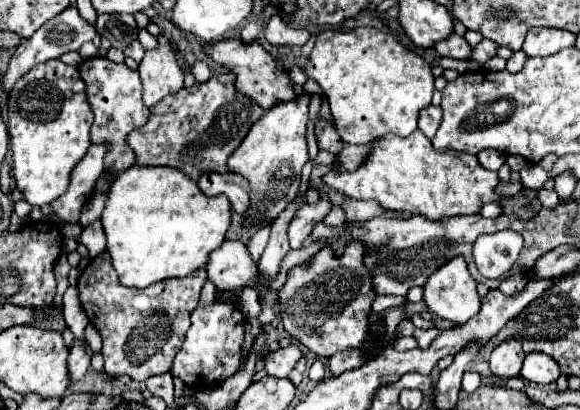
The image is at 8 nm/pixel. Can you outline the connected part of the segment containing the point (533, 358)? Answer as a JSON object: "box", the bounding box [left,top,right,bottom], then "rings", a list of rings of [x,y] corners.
{"box":[521,353,561,385],"rings":[[[527,353],[525,361],[523,361],[523,369],[521,369],[521,377],[537,383],[537,385],[547,385],[547,383],[555,383],[557,377],[561,375],[557,361],[553,361],[553,357],[545,355],[545,353]]]}

